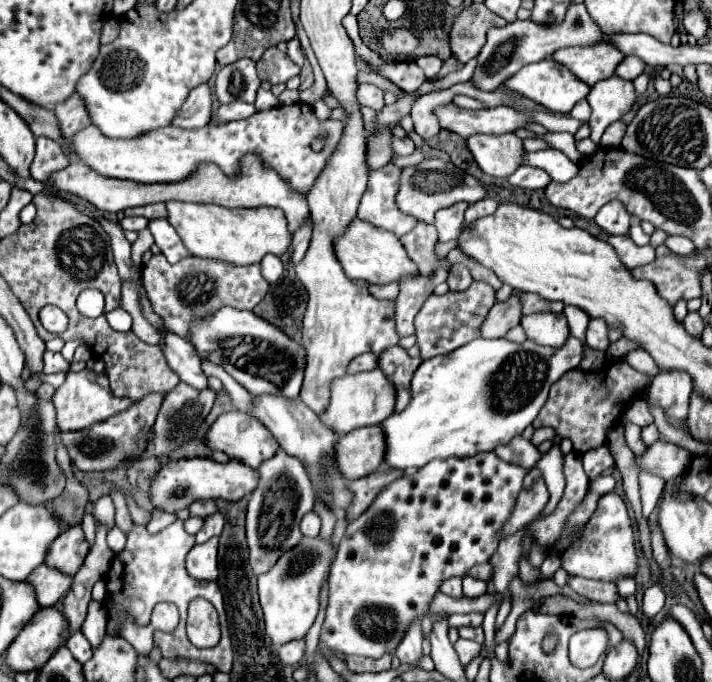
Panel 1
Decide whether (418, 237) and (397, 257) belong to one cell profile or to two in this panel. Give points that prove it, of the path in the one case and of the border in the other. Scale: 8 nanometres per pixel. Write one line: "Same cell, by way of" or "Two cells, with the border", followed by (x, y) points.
Two cells, with the border (399, 237), (399, 240), (404, 244), (405, 250), (407, 251), (407, 254), (410, 256), (410, 259), (414, 261), (414, 263), (418, 266), (418, 273)

